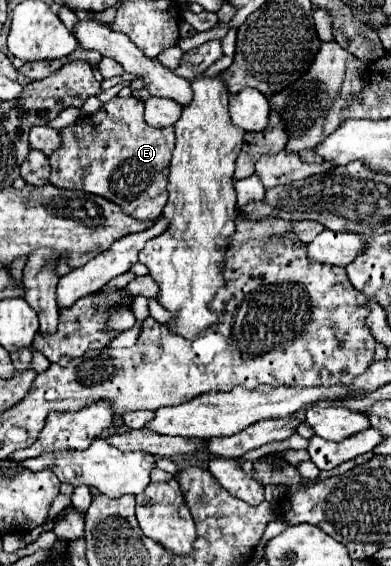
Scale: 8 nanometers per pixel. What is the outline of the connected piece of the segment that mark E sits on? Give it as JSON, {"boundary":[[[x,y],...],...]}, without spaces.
{"boundary":[[[111,98],[105,102],[95,114],[85,116],[81,122],[65,126],[59,130],[61,146],[49,156],[51,178],[49,182],[57,188],[67,190],[83,190],[89,194],[103,196],[115,204],[119,204],[127,214],[137,220],[155,220],[161,216],[161,210],[167,202],[167,174],[169,160],[175,148],[175,130],[169,128],[151,128],[143,120],[143,102],[137,98]]]}

